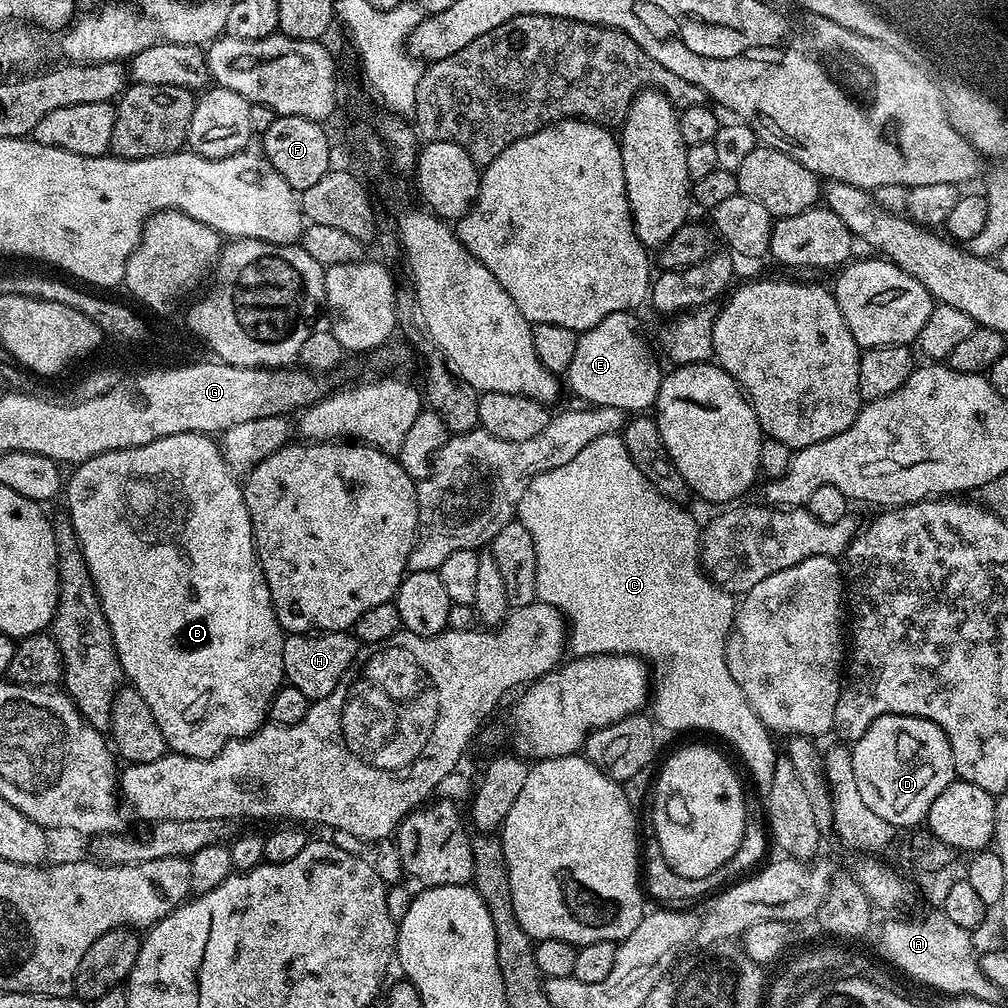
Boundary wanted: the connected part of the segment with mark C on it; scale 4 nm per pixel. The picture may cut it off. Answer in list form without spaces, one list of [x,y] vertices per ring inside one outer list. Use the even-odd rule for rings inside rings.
[[[617,434],[606,438],[594,438],[586,450],[574,454],[566,466],[558,466],[533,476],[528,489],[522,494],[518,509],[518,519],[526,530],[530,530],[530,538],[534,538],[534,554],[538,558],[536,571],[536,598],[541,604],[549,604],[552,608],[567,617],[566,624],[570,629],[570,648],[577,657],[581,656],[635,656],[650,665],[650,712],[655,723],[668,732],[713,732],[721,736],[738,755],[744,759],[748,772],[754,783],[760,787],[761,793],[768,793],[770,782],[774,778],[774,766],[778,759],[773,733],[769,731],[758,714],[752,708],[747,695],[743,693],[734,675],[730,674],[727,665],[727,642],[735,622],[738,600],[731,592],[727,592],[721,584],[715,584],[711,576],[704,570],[702,563],[702,528],[696,525],[694,517],[688,513],[687,507],[666,499],[634,466],[634,458],[630,458],[630,450],[626,450],[623,435]]]

